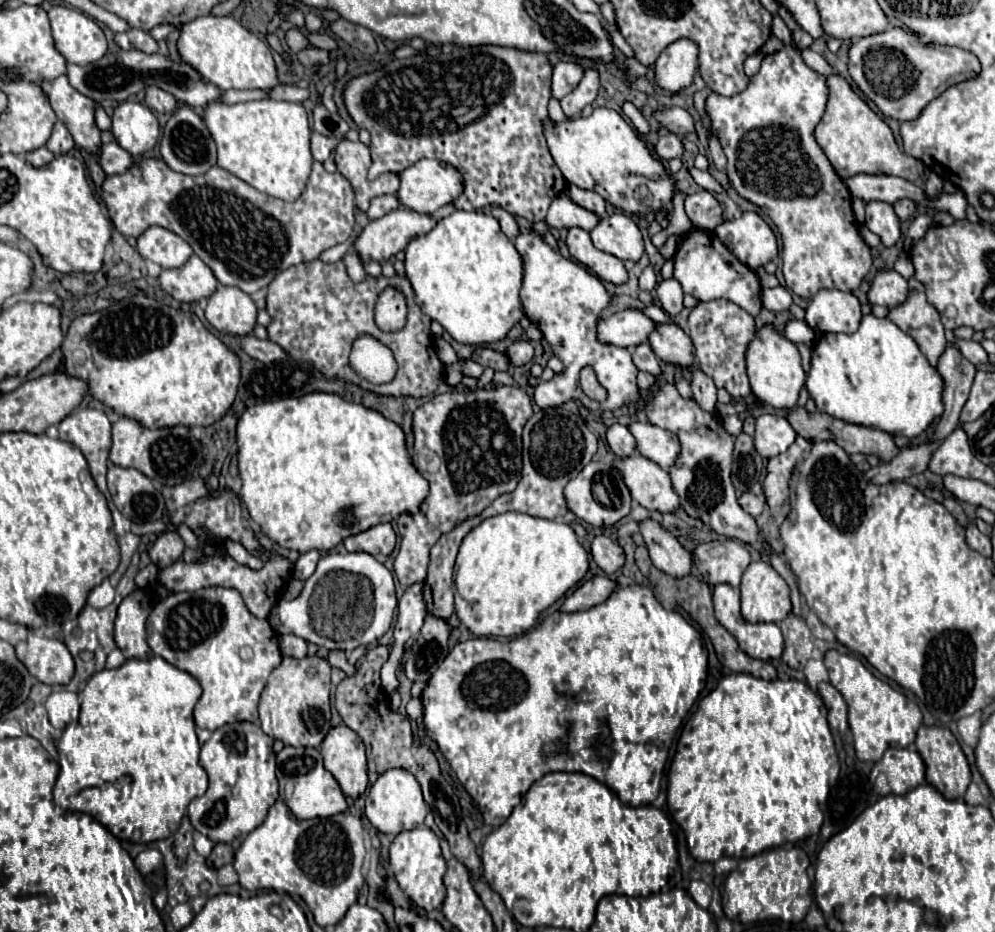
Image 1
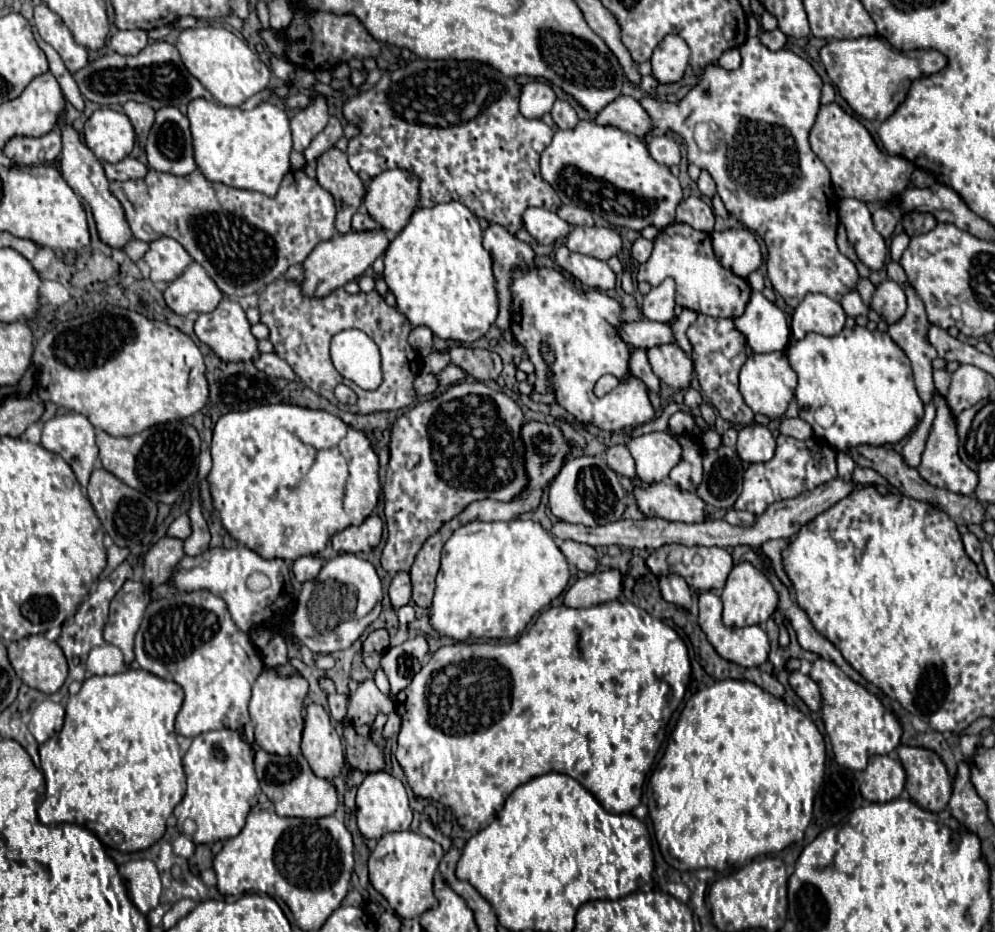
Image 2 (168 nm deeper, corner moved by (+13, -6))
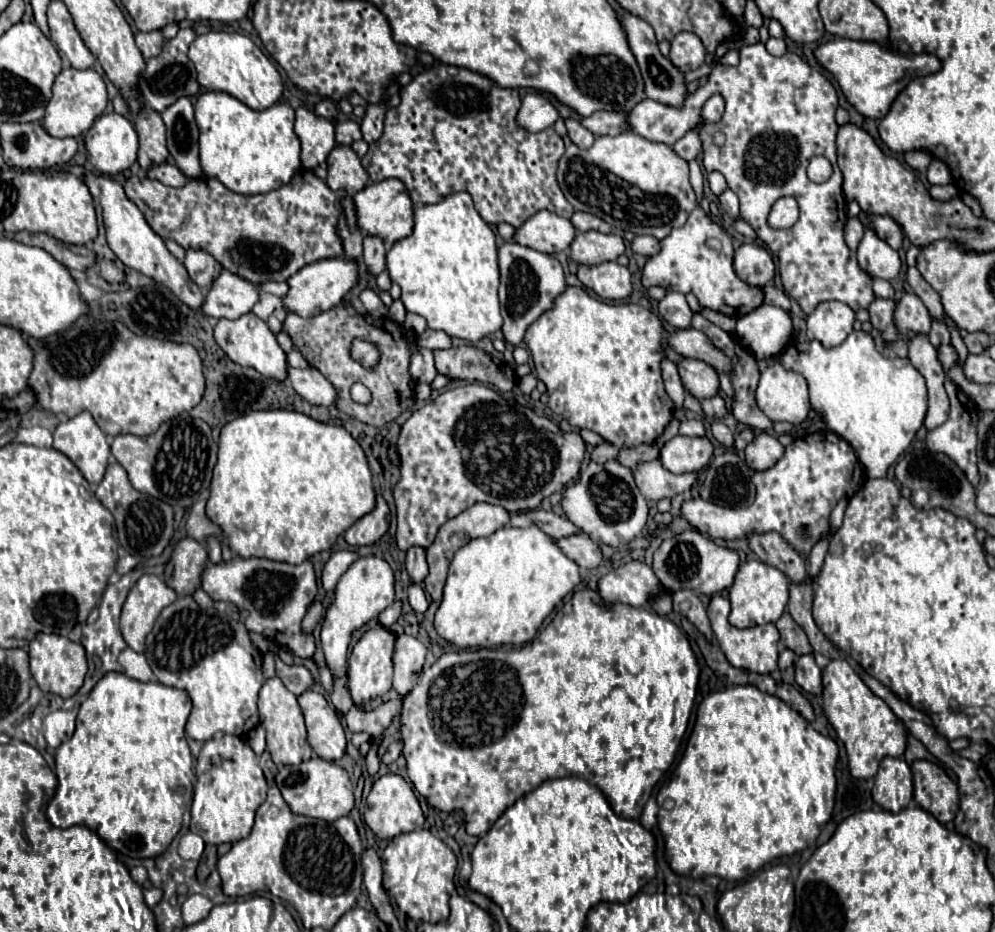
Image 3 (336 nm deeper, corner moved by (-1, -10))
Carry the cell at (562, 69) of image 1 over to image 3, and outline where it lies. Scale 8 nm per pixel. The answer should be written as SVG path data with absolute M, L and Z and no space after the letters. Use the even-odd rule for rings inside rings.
M527 93L523 97L521 109L517 113L517 125L525 131L543 131L547 127L553 127L557 119L557 109L541 93Z

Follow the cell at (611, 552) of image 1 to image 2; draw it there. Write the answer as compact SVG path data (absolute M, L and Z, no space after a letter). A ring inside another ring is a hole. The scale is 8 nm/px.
M561 541L559 549L567 557L571 565L575 565L583 573L595 573L597 569L597 551L591 545L577 541Z

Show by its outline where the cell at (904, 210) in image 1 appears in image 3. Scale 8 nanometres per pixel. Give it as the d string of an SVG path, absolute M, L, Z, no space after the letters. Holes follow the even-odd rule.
M873 217L873 231L877 233L877 237L887 241L895 251L903 243L903 231L891 217Z

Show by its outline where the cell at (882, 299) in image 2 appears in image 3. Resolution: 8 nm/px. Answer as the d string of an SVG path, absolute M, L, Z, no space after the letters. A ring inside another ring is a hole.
M903 295L903 299L897 303L895 311L895 325L899 329L899 335L903 337L907 331L915 333L929 333L931 329L931 315L923 301L917 295Z

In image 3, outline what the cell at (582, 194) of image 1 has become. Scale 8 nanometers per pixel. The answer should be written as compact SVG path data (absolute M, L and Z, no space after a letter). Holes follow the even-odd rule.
M575 211L571 217L571 223L577 231L601 231L601 233L611 233L611 225L607 225L603 219L591 215L591 213L583 213L583 211Z

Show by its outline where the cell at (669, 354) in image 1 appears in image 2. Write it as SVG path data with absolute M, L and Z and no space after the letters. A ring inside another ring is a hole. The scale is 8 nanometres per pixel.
M665 343L659 347L647 349L649 365L653 373L675 389L685 389L691 383L693 375L693 361L683 353L683 349L675 343Z

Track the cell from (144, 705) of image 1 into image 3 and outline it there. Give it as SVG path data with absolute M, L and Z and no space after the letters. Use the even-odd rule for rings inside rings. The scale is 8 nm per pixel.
M107 673L79 707L73 737L57 747L54 772L59 785L47 805L47 819L54 827L85 825L111 849L127 857L159 857L181 829L183 813L193 799L193 757L185 741L185 723L191 699L185 691L161 683L141 683L123 673Z

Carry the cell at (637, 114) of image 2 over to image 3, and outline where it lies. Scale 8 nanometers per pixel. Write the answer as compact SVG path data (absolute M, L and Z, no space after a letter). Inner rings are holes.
M595 111L593 115L583 117L581 125L585 129L589 129L595 137L601 137L601 135L619 135L619 133L627 131L627 125L623 125L623 117L627 117L627 113Z

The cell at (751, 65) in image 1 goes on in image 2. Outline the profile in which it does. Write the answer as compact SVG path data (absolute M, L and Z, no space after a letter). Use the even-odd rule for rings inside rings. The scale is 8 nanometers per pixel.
M729 49L729 51L725 51L725 53L721 55L721 59L719 59L719 65L721 65L723 69L727 69L727 71L739 69L739 65L741 65L739 49Z

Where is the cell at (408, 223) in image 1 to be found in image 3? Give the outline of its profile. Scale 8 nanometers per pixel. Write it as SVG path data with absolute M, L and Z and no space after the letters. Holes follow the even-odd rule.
M343 257L315 261L311 265L305 265L303 269L299 269L299 273L287 279L289 291L283 297L283 307L291 313L297 313L299 317L313 317L339 305L341 299L353 289L357 279L359 279L359 263L355 261L343 261Z

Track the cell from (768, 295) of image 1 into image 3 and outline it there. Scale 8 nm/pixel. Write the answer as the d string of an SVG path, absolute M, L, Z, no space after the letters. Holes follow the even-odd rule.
M769 283L769 285L763 287L763 293L765 293L765 301L763 301L763 303L775 305L775 307L779 307L779 309L783 309L783 311L790 313L791 301L789 296L784 293L783 290L775 289L775 287Z

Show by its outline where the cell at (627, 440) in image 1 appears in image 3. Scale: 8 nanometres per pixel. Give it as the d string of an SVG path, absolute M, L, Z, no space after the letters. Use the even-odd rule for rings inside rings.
M659 459L641 463L633 469L635 483L639 491L649 499L649 501L659 501L659 499L673 499L675 495L689 491L691 485L697 479L697 473L685 473L685 475L673 475L669 473Z

